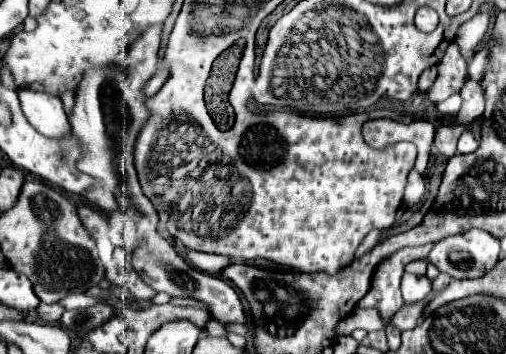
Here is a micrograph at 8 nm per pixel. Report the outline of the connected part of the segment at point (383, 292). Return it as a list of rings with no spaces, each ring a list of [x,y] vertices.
[[[430,245],[420,247],[404,247],[396,251],[390,259],[386,259],[374,275],[372,287],[366,297],[358,303],[360,307],[378,307],[382,315],[390,317],[402,307],[402,293],[400,293],[400,279],[404,267],[414,259],[426,259],[430,253]]]

